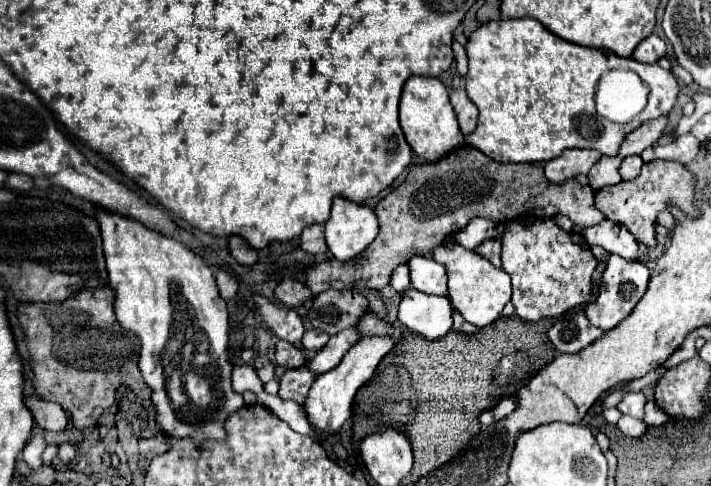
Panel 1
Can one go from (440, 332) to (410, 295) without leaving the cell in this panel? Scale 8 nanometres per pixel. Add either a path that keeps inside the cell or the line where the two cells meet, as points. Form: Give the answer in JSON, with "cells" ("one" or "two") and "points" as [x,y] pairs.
{"cells":"one","points":[[417,296]]}

